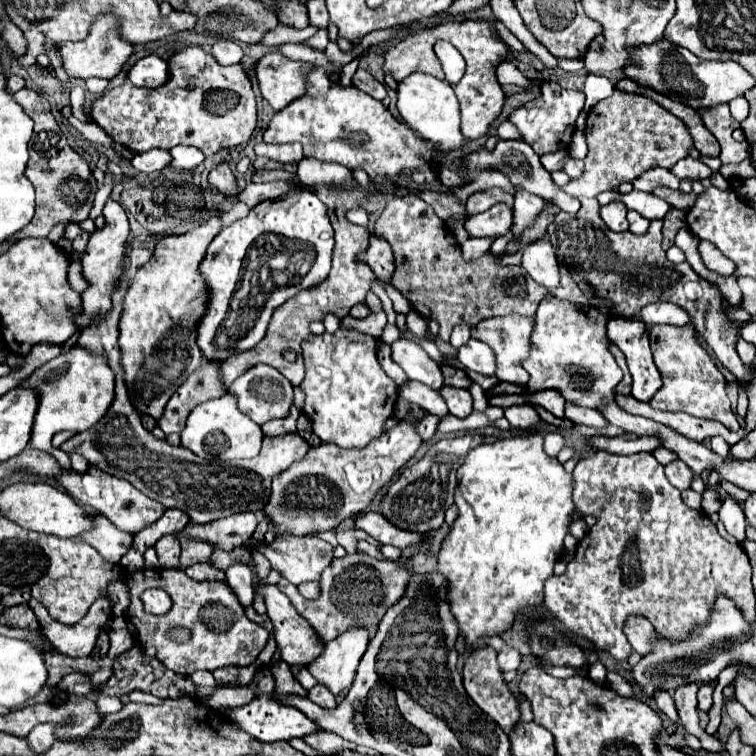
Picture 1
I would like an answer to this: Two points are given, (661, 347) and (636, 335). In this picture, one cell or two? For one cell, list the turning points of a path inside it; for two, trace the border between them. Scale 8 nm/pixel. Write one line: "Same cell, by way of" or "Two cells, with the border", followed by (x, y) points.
Two cells, with the border (648, 328), (653, 360), (661, 372), (663, 381), (661, 389), (649, 402)

